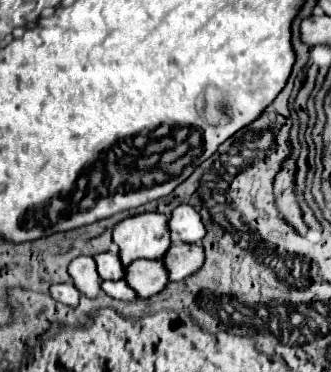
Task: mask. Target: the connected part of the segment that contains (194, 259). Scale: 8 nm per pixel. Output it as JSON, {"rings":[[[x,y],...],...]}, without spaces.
{"rings":[[[172,244],[162,262],[170,274],[170,282],[184,280],[202,266],[204,250],[198,244]]]}

